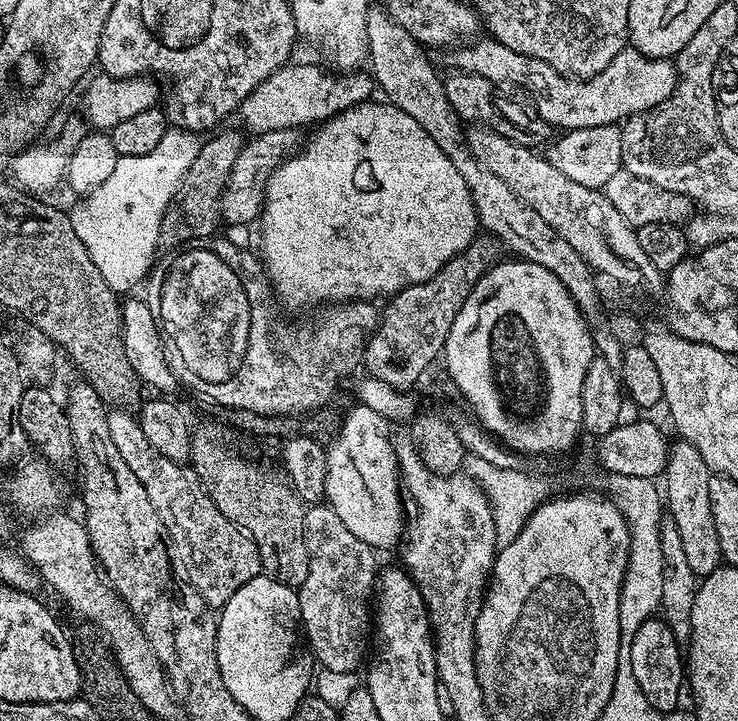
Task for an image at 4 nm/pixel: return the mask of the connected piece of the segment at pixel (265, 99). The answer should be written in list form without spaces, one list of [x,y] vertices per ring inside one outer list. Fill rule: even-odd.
[[[289,62],[274,74],[270,74],[270,78],[263,80],[240,103],[238,116],[244,119],[245,126],[243,127],[249,133],[259,134],[277,132],[283,128],[299,129],[300,124],[314,126],[328,120],[331,116],[336,116],[339,112],[344,112],[347,108],[352,108],[355,104],[365,103],[369,99],[368,92],[364,88],[336,88],[336,80],[332,77],[335,75],[325,70],[319,63],[317,64]]]

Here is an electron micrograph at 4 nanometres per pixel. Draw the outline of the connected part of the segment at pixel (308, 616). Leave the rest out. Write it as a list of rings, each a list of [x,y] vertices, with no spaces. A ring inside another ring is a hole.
[[[324,502],[305,507],[302,534],[306,538],[308,569],[306,582],[298,591],[307,647],[323,671],[356,672],[370,648],[370,601],[378,575],[377,553],[362,538],[350,534],[342,518]]]

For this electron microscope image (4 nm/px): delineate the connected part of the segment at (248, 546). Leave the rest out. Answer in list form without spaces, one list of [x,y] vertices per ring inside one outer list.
[[[112,410],[108,413],[108,425],[110,426],[110,438],[114,441],[114,446],[118,446],[118,454],[122,454],[122,458],[126,458],[126,466],[130,466],[130,471],[136,475],[138,482],[142,482],[142,486],[146,489],[146,498],[150,498],[150,506],[154,506],[154,510],[158,514],[158,518],[169,532],[170,542],[173,544],[175,552],[176,569],[187,580],[192,580],[197,588],[200,588],[204,596],[207,597],[209,606],[213,610],[219,610],[224,607],[226,602],[230,602],[230,598],[234,598],[237,590],[242,590],[242,586],[246,586],[246,582],[250,582],[250,578],[261,575],[262,569],[260,566],[260,559],[258,558],[258,546],[254,546],[254,542],[242,531],[238,526],[234,526],[234,522],[230,522],[226,518],[226,514],[222,514],[222,510],[218,510],[218,506],[214,506],[214,502],[208,497],[206,491],[200,484],[200,479],[196,476],[196,472],[191,466],[185,466],[178,462],[172,462],[168,458],[164,458],[162,454],[154,450],[146,440],[146,435],[142,432],[142,426],[139,425],[137,417],[128,410]]]

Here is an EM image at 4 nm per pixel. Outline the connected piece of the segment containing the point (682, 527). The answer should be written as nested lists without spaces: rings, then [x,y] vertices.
[[[677,439],[675,443],[668,449],[668,462],[662,473],[666,512],[674,518],[674,526],[678,526],[690,570],[696,577],[703,578],[722,564],[718,530],[714,530],[714,514],[710,514],[710,478],[713,473],[706,466],[702,454],[698,454],[698,450],[690,446],[690,442]]]

